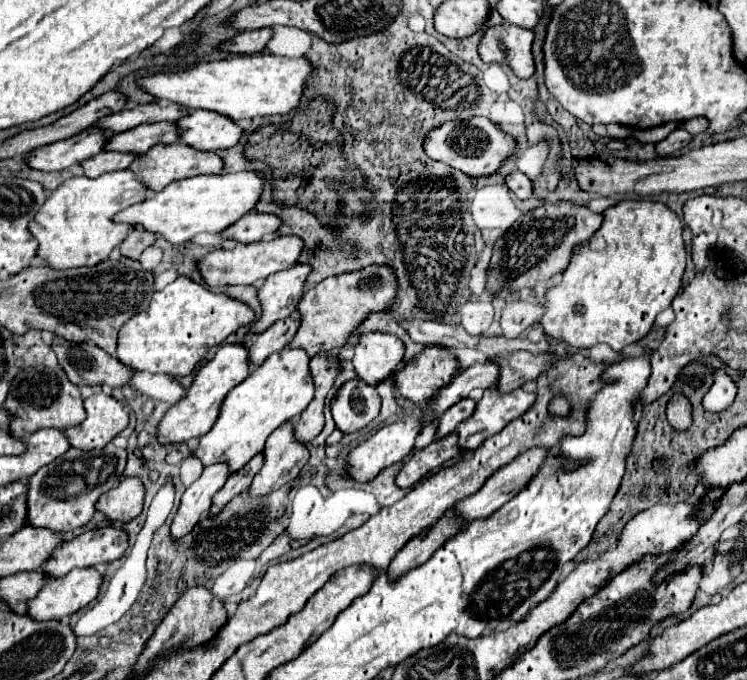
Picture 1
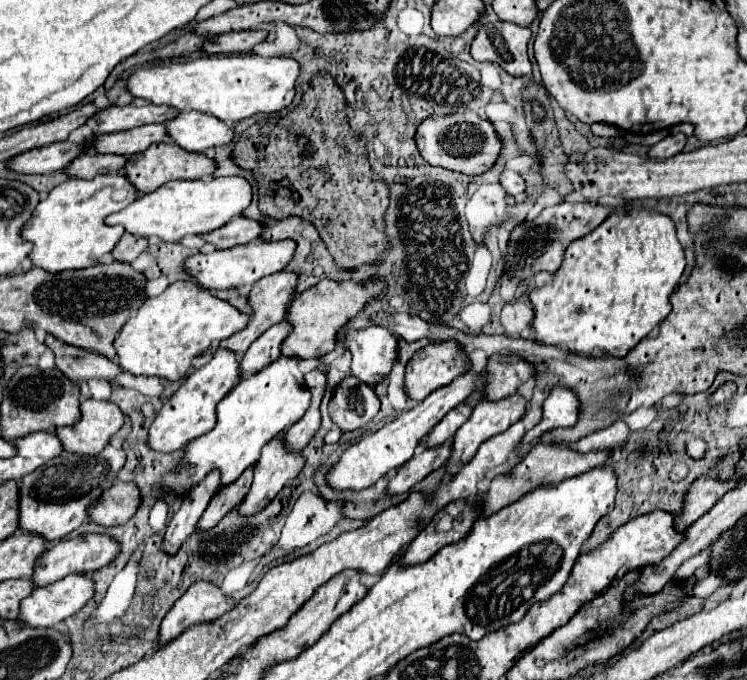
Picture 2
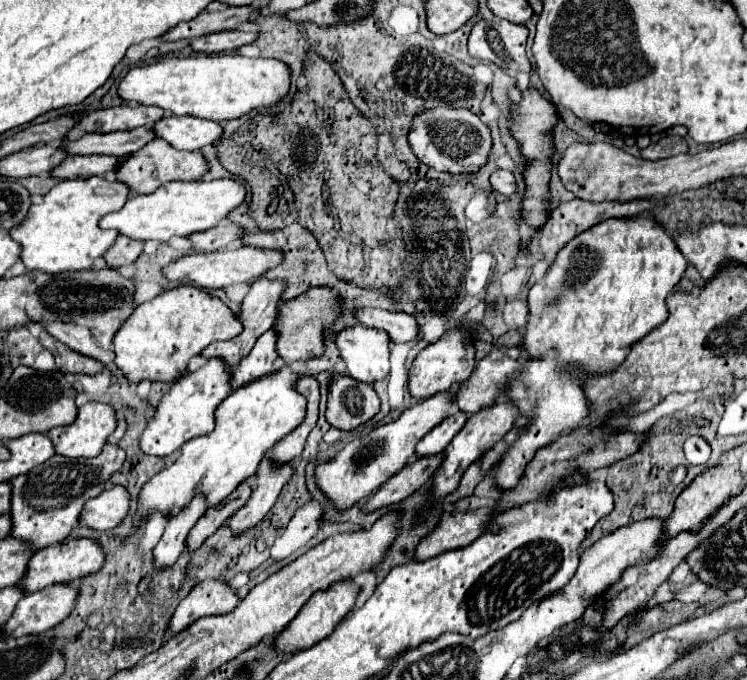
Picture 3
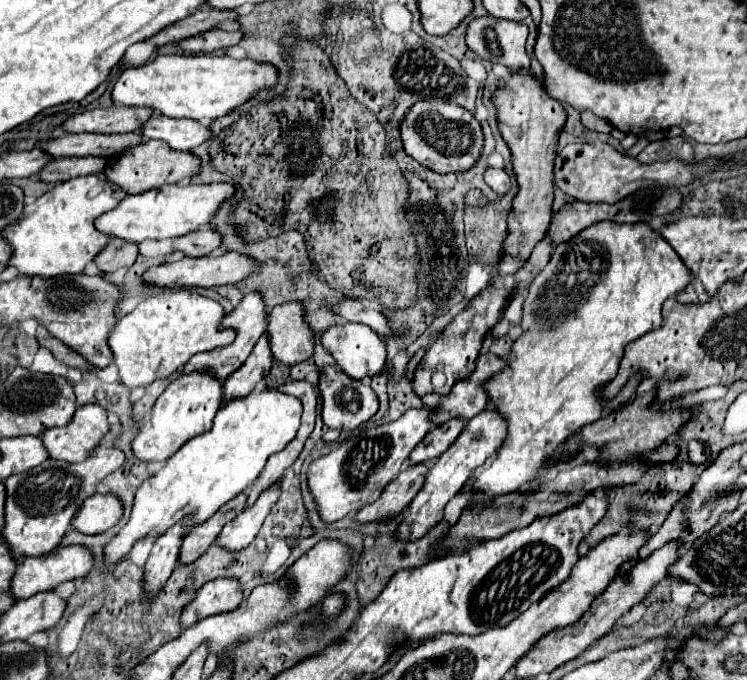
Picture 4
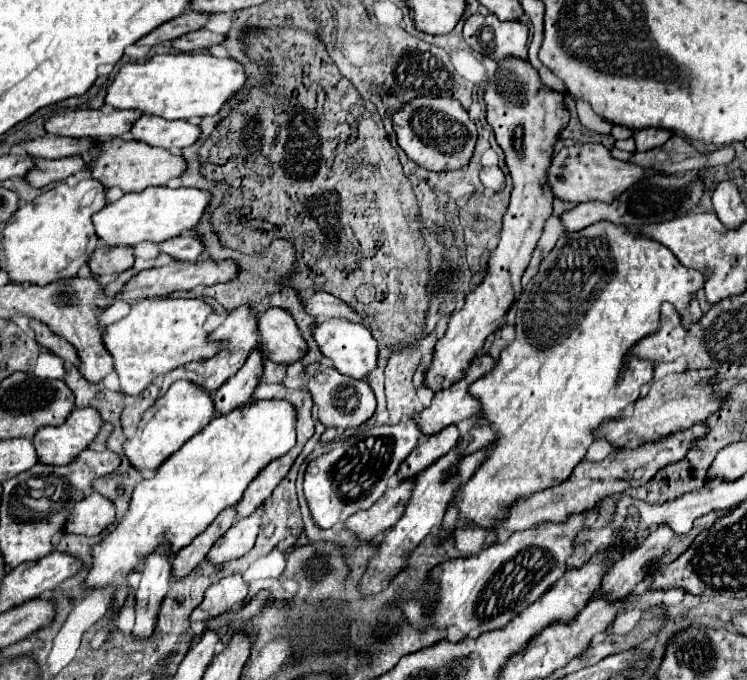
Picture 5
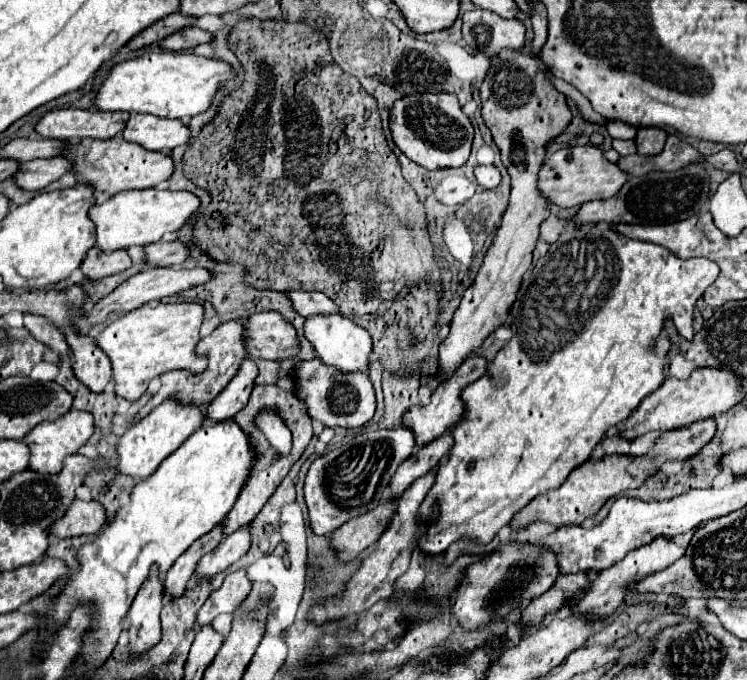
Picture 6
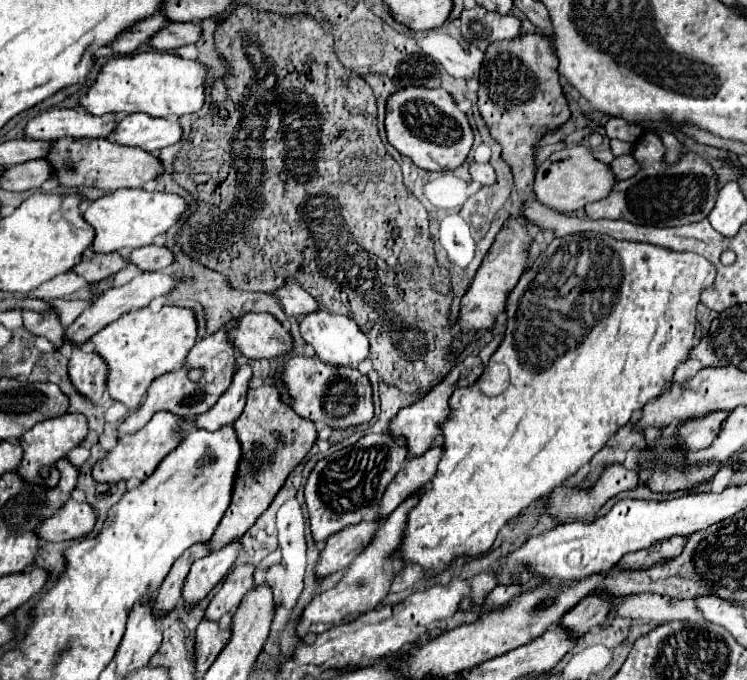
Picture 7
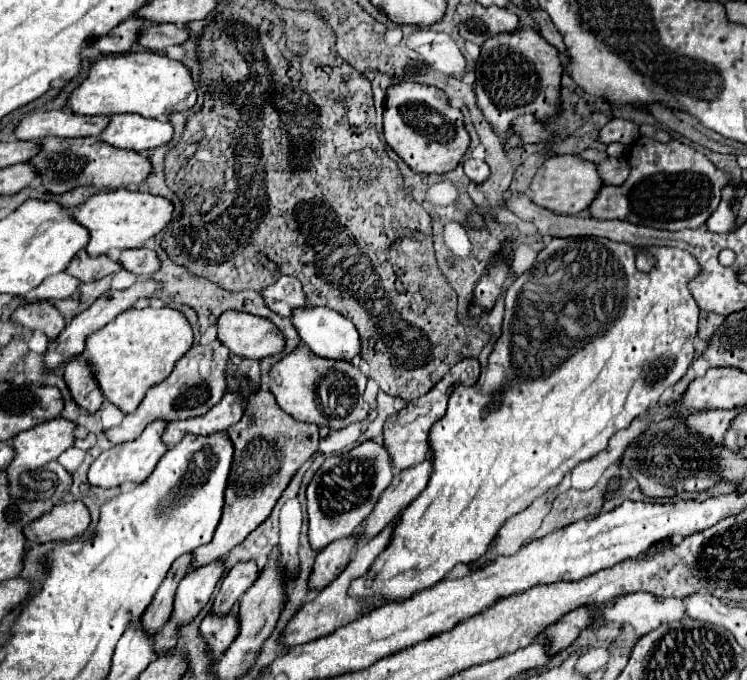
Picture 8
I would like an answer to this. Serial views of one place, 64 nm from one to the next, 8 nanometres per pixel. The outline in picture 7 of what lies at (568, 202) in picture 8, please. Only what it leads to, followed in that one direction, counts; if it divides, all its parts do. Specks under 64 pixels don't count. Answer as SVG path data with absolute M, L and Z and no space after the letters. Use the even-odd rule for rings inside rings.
M574 146L574 148L564 148L560 152L554 152L546 162L540 164L540 168L536 170L536 178L534 178L534 194L536 200L556 212L576 212L580 208L584 208L590 202L596 202L600 198L604 198L610 190L612 184L616 184L614 176L610 176L608 172L608 164L598 162L590 148L586 146Z

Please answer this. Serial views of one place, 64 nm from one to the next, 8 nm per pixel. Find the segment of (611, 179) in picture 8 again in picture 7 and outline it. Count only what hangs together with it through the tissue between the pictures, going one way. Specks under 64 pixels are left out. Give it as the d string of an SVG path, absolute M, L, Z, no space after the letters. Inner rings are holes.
M620 156L620 158L614 158L612 164L608 164L614 178L616 180L626 180L626 178L632 178L640 168L636 164L636 160L632 160L632 156Z

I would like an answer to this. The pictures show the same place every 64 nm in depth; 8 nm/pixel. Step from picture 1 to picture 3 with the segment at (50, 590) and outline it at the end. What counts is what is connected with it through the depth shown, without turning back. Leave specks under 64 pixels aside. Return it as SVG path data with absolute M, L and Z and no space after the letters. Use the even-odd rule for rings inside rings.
M64 584L48 586L32 596L24 596L4 624L4 632L12 638L20 638L52 630L72 612L76 596L78 588L68 588Z

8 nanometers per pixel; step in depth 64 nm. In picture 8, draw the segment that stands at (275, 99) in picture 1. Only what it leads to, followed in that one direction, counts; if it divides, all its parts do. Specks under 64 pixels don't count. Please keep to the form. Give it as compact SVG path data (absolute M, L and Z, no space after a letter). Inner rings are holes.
M134 50L126 54L108 54L90 64L86 80L70 94L70 112L82 116L100 116L108 112L134 112L148 118L166 118L170 112L190 110L196 102L194 82L188 68L156 52Z

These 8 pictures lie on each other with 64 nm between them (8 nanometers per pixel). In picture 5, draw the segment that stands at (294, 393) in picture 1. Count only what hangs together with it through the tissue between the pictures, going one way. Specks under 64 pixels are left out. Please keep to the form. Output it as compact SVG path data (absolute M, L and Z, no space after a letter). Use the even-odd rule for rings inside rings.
M262 400L246 404L236 412L214 416L204 430L192 436L156 470L154 478L142 480L134 488L126 514L92 548L92 566L82 588L110 588L110 608L118 614L130 596L128 578L138 572L140 564L144 564L158 546L168 544L170 556L176 556L178 550L204 532L222 510L238 504L244 488L248 488L268 460L288 454L296 444L294 416L296 412L286 400ZM116 574L122 574L122 578L116 580Z

